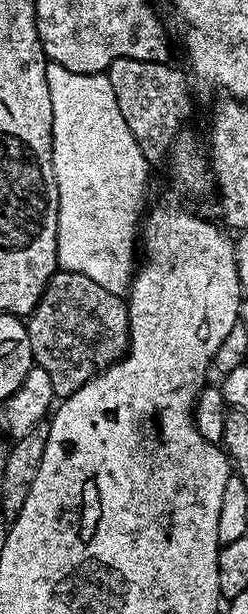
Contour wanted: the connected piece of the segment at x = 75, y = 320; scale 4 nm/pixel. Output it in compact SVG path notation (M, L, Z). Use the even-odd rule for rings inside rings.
M60 269L49 279L26 328L34 365L47 371L54 397L62 400L125 356L129 348L128 303L88 276Z

